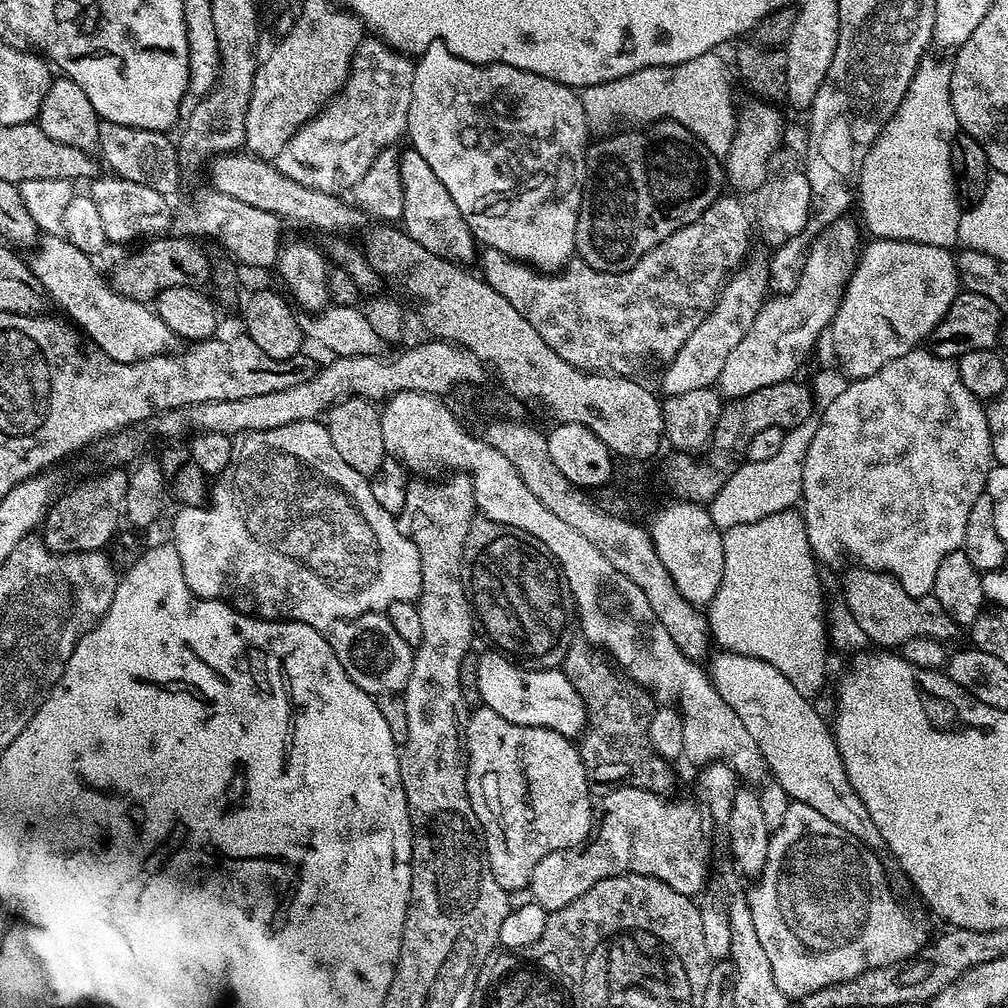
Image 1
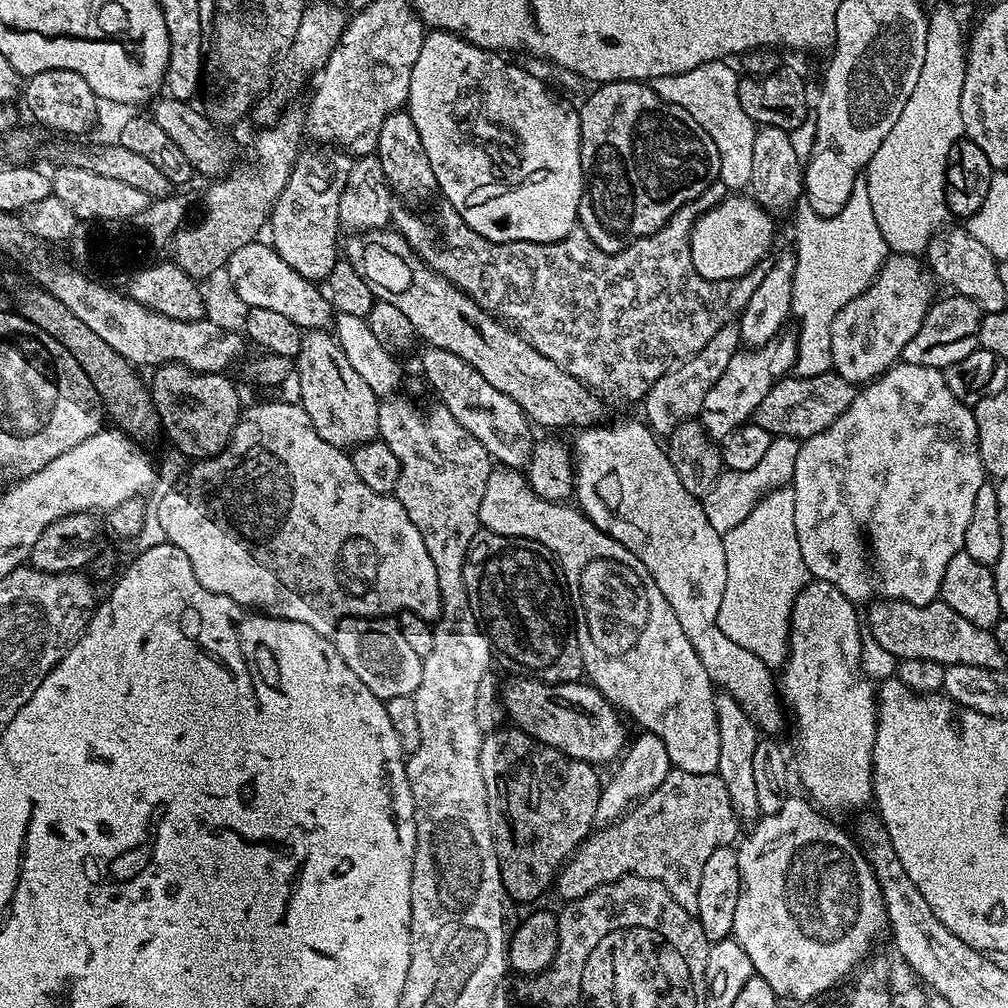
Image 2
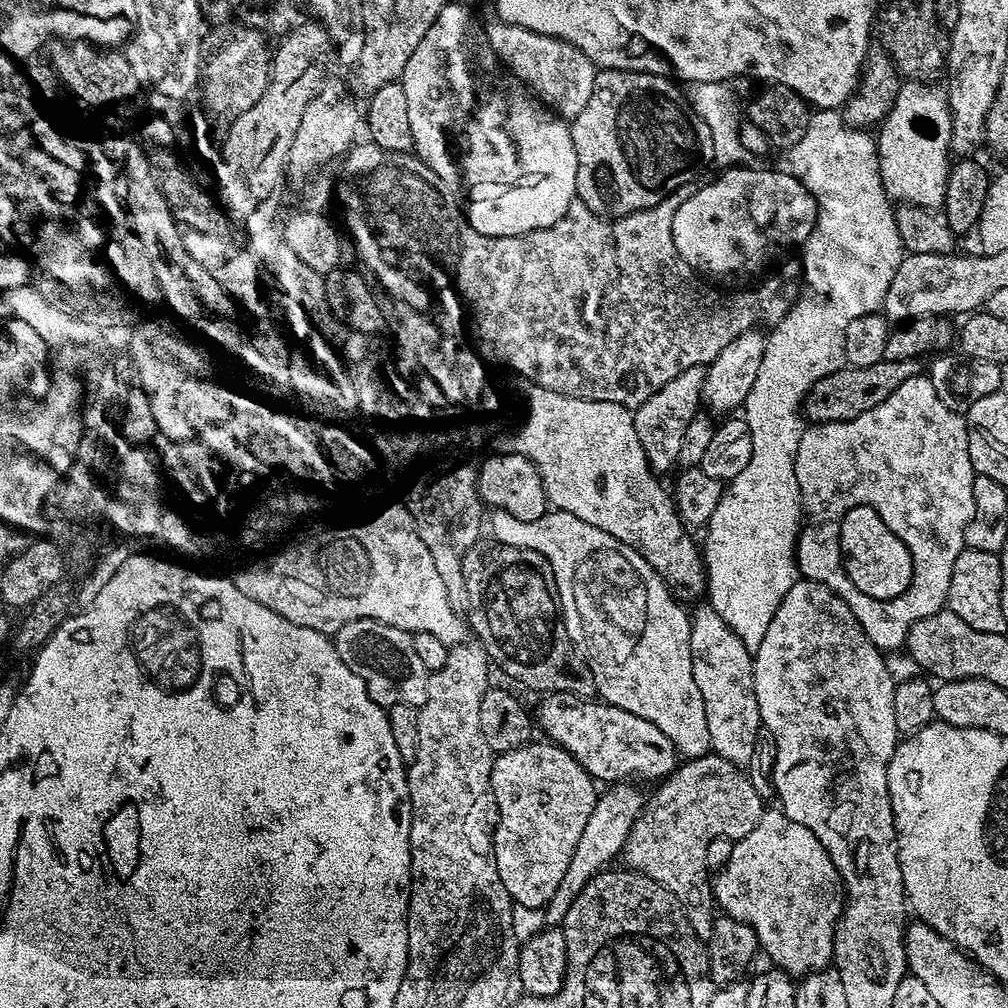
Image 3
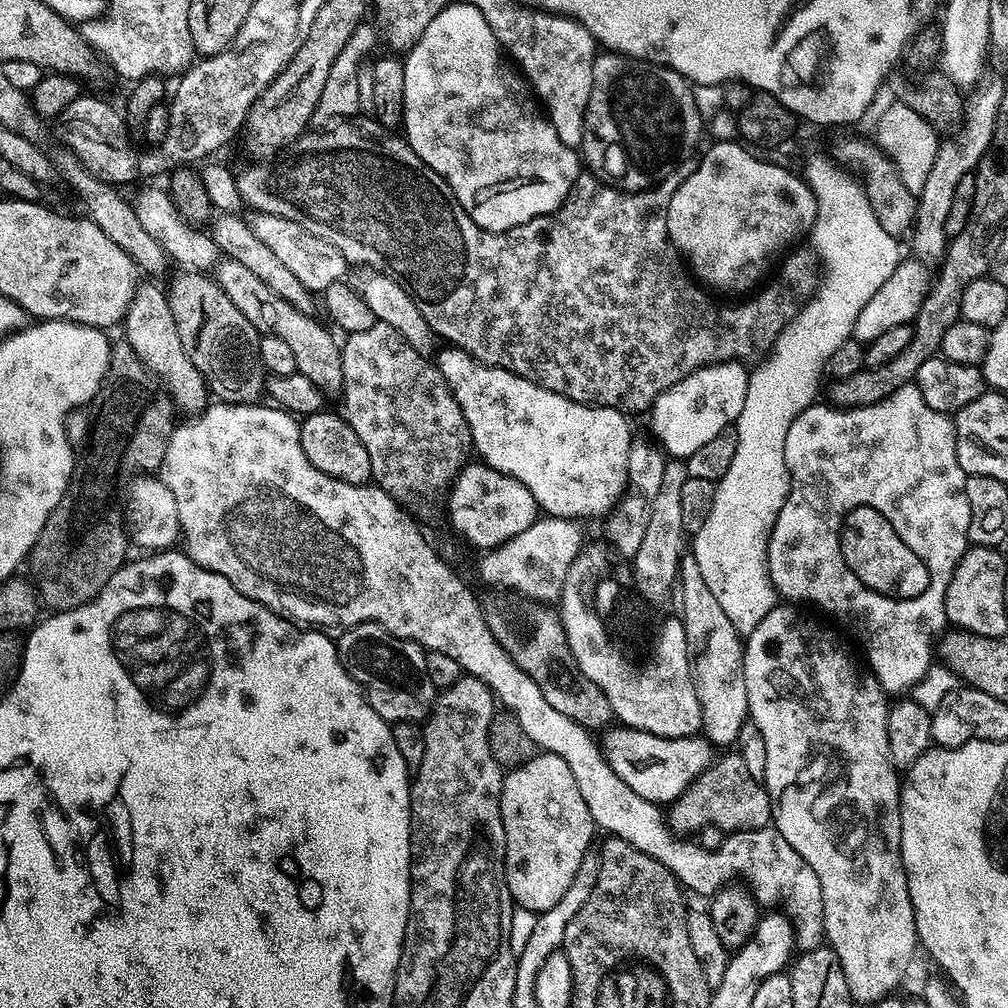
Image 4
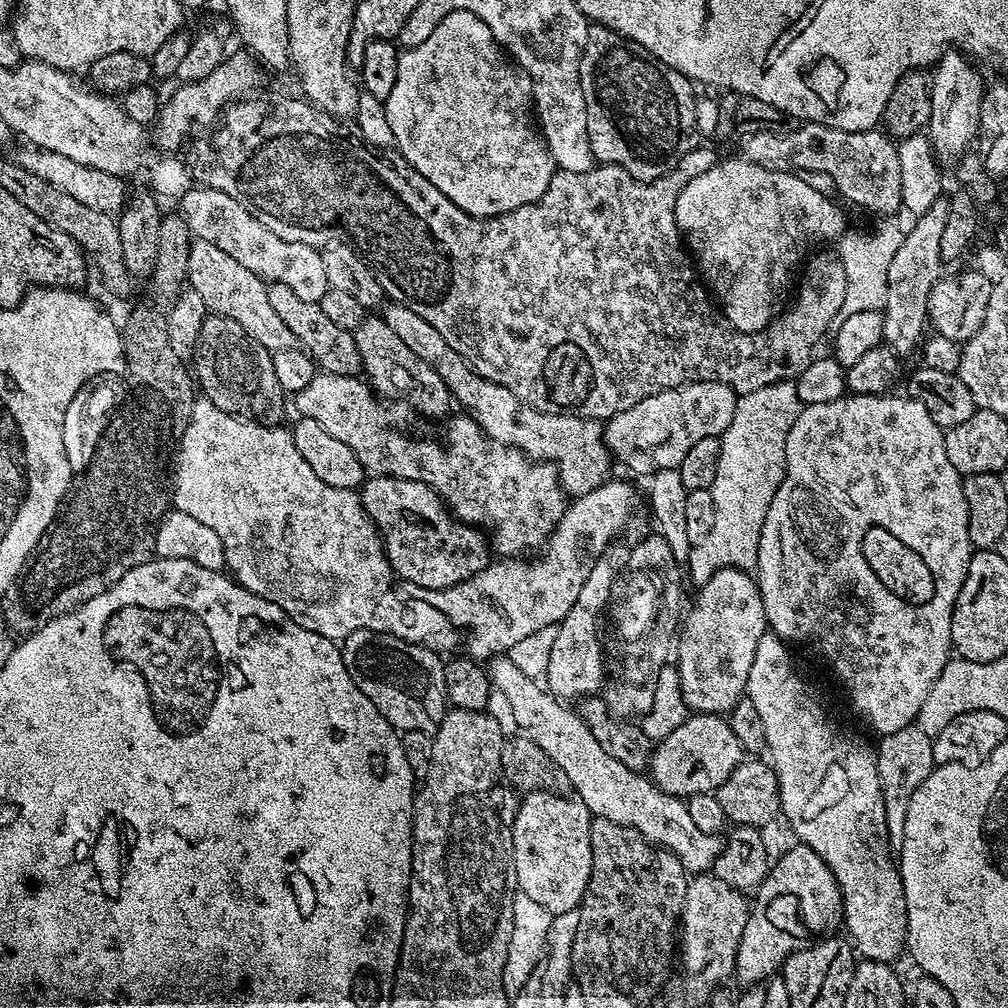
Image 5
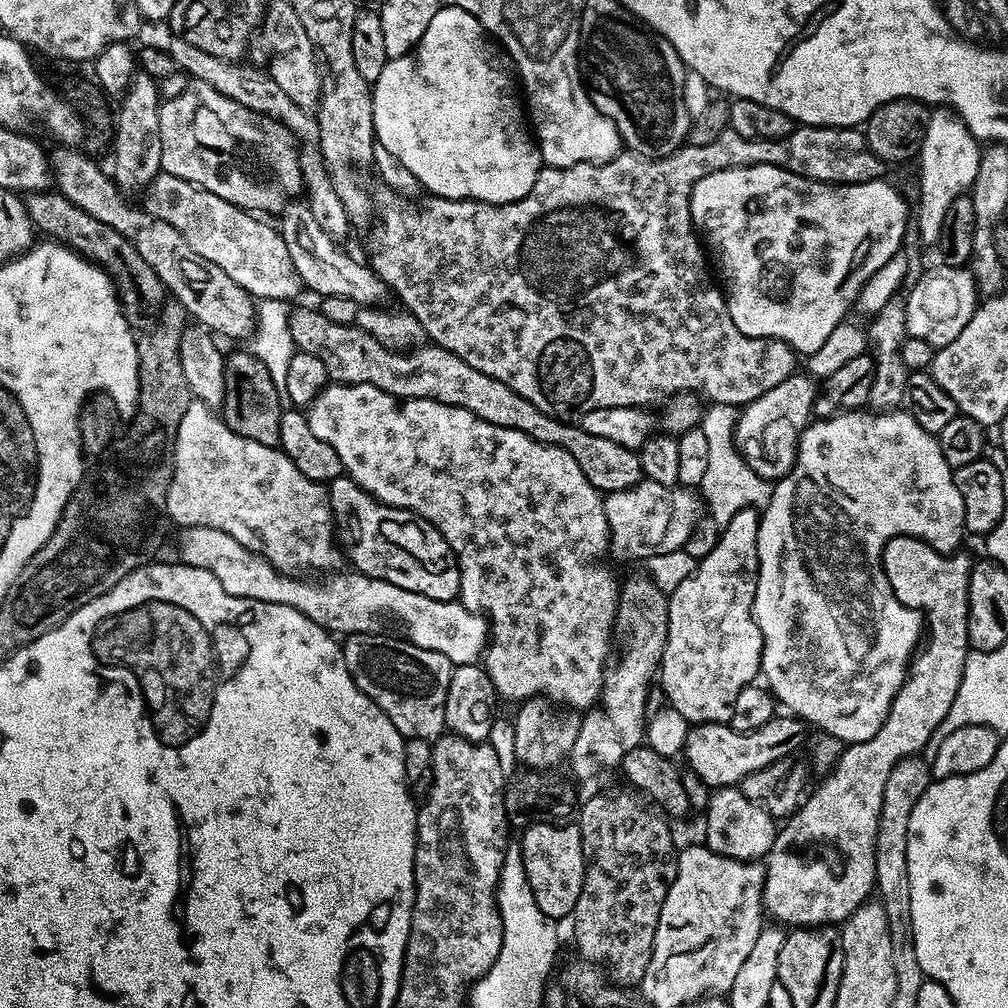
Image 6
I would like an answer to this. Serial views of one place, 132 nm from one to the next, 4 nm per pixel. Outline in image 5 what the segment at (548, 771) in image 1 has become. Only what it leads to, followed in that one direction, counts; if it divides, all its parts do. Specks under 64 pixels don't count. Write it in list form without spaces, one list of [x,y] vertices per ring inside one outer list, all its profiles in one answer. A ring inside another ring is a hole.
[[[552,790],[523,793],[524,801],[517,806],[516,817],[510,820],[511,875],[522,895],[538,902],[553,917],[577,911],[584,898],[592,873],[590,826],[594,817],[579,798],[548,791]]]

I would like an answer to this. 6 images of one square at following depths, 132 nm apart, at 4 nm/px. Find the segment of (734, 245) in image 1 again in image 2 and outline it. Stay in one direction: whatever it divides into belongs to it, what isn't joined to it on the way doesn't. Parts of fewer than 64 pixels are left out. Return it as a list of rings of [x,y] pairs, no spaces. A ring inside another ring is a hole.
[[[722,182],[711,184],[706,191],[698,194],[698,198],[694,198],[688,204],[683,204],[669,218],[666,226],[662,226],[657,232],[650,234],[646,238],[638,238],[629,248],[624,248],[620,252],[603,252],[601,248],[594,246],[594,242],[590,242],[590,238],[584,233],[584,229],[579,226],[573,228],[567,238],[555,240],[552,244],[539,244],[538,242],[526,242],[525,240],[499,244],[493,240],[482,238],[482,234],[475,232],[447,202],[440,202],[440,205],[428,217],[402,217],[400,225],[398,225],[398,231],[400,235],[408,239],[408,245],[417,252],[421,260],[425,264],[429,264],[439,276],[445,276],[451,284],[461,288],[475,304],[482,306],[487,312],[493,313],[509,325],[515,326],[520,335],[526,337],[534,345],[538,350],[538,354],[546,354],[546,358],[550,358],[550,362],[558,362],[558,366],[562,366],[562,370],[566,370],[566,374],[578,378],[597,394],[603,394],[605,397],[620,395],[625,396],[628,400],[640,402],[644,399],[644,393],[650,390],[650,386],[654,386],[654,382],[658,378],[662,378],[666,373],[671,372],[677,364],[682,364],[694,354],[698,354],[698,350],[702,350],[702,346],[706,346],[706,342],[710,342],[710,338],[714,338],[714,334],[718,334],[718,330],[722,330],[726,325],[733,323],[747,306],[750,298],[753,297],[754,290],[761,285],[762,278],[766,278],[767,267],[764,266],[751,268],[739,280],[707,280],[702,278],[702,274],[698,274],[698,270],[694,270],[694,262],[690,258],[690,234],[692,233],[692,228],[702,213],[709,212],[715,204],[722,203],[724,197],[729,195],[729,192],[728,187]]]

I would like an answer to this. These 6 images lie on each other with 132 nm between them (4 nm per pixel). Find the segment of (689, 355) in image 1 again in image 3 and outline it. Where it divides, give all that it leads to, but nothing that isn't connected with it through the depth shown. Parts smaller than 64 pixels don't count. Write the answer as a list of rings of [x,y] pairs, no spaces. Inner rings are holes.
[[[703,367],[686,370],[678,374],[678,378],[666,382],[662,390],[655,392],[645,404],[635,409],[634,430],[638,430],[638,442],[642,442],[642,450],[646,450],[646,458],[653,472],[663,474],[677,467],[682,438],[690,422],[698,416],[696,407],[702,404],[704,376]]]

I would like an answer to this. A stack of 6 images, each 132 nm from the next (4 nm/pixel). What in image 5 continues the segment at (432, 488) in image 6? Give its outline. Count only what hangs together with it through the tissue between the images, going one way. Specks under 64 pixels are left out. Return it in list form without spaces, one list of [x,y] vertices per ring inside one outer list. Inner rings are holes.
[[[321,371],[314,380],[316,388],[324,388],[324,392],[316,392],[314,422],[334,434],[334,438],[346,442],[346,446],[350,446],[350,450],[358,454],[358,462],[362,462],[365,473],[397,476],[403,480],[417,480],[430,485],[452,515],[463,524],[470,524],[481,530],[492,528],[490,548],[497,557],[520,558],[547,545],[548,537],[556,529],[566,507],[566,493],[560,485],[560,471],[555,464],[549,464],[546,460],[533,460],[519,448],[491,440],[478,426],[478,422],[474,422],[467,414],[454,417],[441,430],[437,440],[419,440],[408,433],[414,412],[407,403],[385,402],[363,379],[354,376],[339,376]]]

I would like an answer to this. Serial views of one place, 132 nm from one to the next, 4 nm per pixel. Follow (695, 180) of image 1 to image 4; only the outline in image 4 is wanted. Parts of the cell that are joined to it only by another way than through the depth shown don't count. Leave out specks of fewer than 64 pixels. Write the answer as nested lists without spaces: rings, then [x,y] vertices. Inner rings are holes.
[[[600,54],[592,61],[592,89],[590,90],[590,98],[588,99],[588,108],[584,112],[585,134],[582,153],[584,152],[584,160],[588,163],[587,171],[595,176],[597,180],[611,184],[613,188],[619,188],[626,192],[642,192],[653,187],[657,183],[656,179],[683,152],[688,152],[695,146],[696,139],[700,136],[700,123],[702,123],[702,117],[696,108],[696,100],[692,96],[692,88],[689,81],[685,80],[683,76],[678,75],[672,68],[658,64],[649,64],[647,62],[637,62],[619,54]]]

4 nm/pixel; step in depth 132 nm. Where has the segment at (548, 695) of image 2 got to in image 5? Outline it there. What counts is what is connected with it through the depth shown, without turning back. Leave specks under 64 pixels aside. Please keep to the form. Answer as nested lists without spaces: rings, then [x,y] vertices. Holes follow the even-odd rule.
[[[692,714],[685,718],[652,750],[650,779],[671,796],[687,798],[702,793],[715,793],[745,759],[744,747],[734,738],[727,719],[720,714]]]

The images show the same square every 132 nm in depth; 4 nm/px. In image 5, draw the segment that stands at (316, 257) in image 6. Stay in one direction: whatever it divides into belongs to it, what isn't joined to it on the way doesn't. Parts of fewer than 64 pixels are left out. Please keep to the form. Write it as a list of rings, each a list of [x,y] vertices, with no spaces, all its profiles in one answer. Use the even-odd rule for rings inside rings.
[[[385,303],[382,315],[386,326],[390,326],[390,330],[394,330],[394,334],[398,334],[398,338],[402,338],[402,342],[414,350],[414,354],[421,356],[444,379],[445,389],[451,399],[453,396],[464,407],[461,409],[466,410],[474,422],[478,422],[478,426],[491,440],[519,448],[533,460],[546,460],[549,464],[555,464],[560,471],[560,485],[569,497],[590,494],[590,490],[602,486],[609,479],[608,467],[614,464],[614,460],[604,440],[605,425],[601,421],[571,416],[565,412],[550,414],[524,404],[517,396],[510,394],[506,386],[479,376],[458,353],[446,346],[442,334],[438,334],[438,330],[434,330],[426,318],[418,318],[418,314],[414,314],[414,310],[404,304]]]

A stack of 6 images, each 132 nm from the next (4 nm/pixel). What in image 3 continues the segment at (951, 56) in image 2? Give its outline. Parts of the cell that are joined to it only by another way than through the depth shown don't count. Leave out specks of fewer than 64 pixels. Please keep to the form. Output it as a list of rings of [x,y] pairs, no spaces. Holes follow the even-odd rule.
[[[908,82],[901,87],[894,106],[879,125],[876,151],[880,153],[880,177],[889,200],[919,208],[939,209],[944,202],[950,167],[948,156],[952,152],[952,115],[945,89],[935,88],[934,85],[932,82]]]

